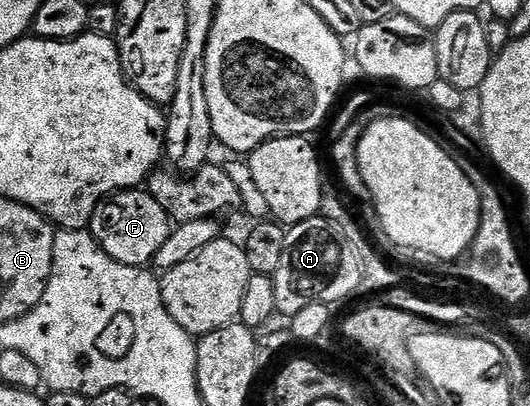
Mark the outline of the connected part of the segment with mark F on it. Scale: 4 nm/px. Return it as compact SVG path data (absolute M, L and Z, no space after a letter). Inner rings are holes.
M128 188L120 190L99 201L91 212L89 231L91 237L117 262L125 266L142 268L155 259L157 250L165 246L173 227L171 215L145 190Z

